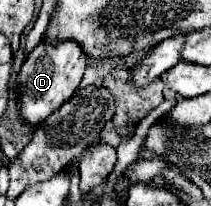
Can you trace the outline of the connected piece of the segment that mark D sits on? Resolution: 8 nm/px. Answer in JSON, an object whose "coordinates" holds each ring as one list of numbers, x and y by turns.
{"coordinates":[[42,40,26,58,18,78,16,78,16,90,20,94,20,116,30,124,38,126,48,114,58,110,72,94,76,92,84,70,86,70,88,56,84,54,82,46,74,40,62,40,56,44,48,44]]}

